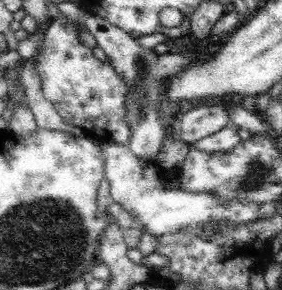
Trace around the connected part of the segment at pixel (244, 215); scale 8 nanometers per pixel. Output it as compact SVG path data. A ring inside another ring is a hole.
M107 140L99 142L97 147L103 153L104 178L109 183L111 200L121 205L123 210L135 215L137 225L147 227L147 233L153 237L185 230L205 239L208 234L204 234L202 225L212 219L215 219L215 223L218 219L225 219L229 223L240 224L255 221L259 216L261 204L225 199L225 196L213 193L193 193L181 189L166 190L154 162L137 159L129 151L127 144Z

